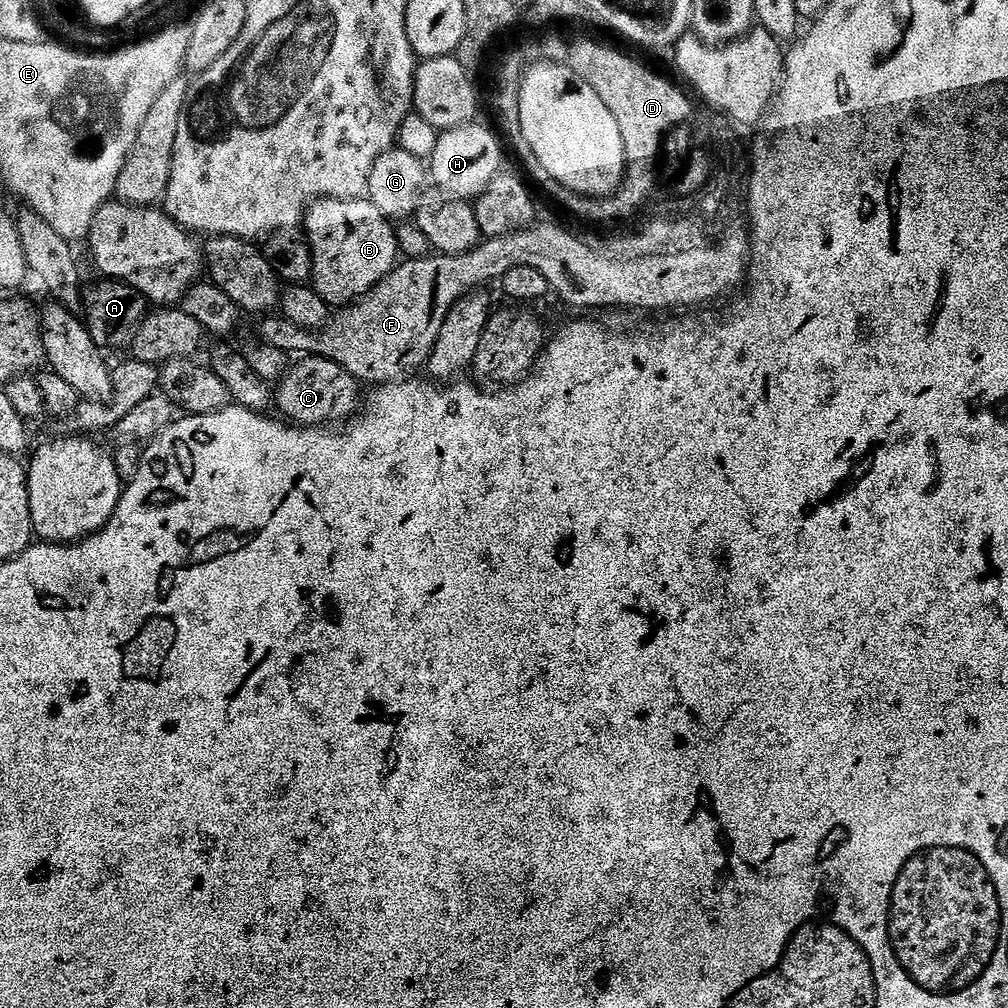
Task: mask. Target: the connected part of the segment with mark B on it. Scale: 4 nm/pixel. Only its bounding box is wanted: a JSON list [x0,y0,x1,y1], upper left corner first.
[303,198,397,306]

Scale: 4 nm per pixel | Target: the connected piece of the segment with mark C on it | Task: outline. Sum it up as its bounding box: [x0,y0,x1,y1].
[274,355,362,426]

